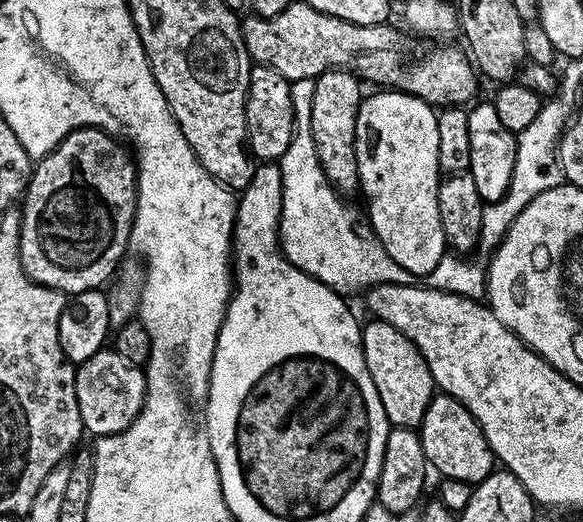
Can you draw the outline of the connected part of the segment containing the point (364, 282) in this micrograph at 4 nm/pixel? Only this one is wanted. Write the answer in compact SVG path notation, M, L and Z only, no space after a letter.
M312 78L299 80L291 85L291 100L297 113L293 146L301 146L301 162L294 156L289 156L280 165L283 176L279 231L281 252L292 266L325 286L330 286L336 294L360 295L380 282L398 281L403 271L397 267L395 260L386 256L384 249L369 250L353 223L352 212L341 203L344 202L342 195L334 190L327 176L323 176L323 168L315 152L315 140L311 140L311 96L314 92L315 81Z

